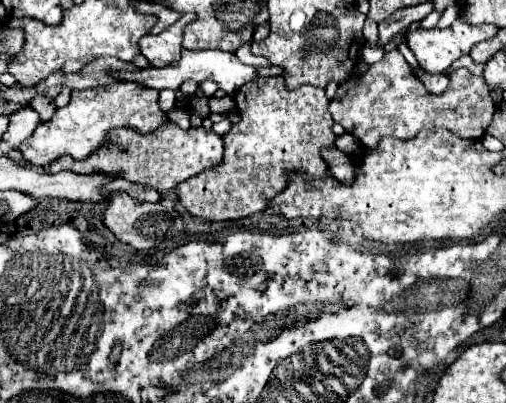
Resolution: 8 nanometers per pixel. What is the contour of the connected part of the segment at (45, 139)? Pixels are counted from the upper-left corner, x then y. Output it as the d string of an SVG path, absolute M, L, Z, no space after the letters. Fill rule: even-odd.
M109 83L109 87L105 85L105 87L83 89L83 91L75 89L71 93L69 105L57 109L49 121L39 123L35 127L33 135L29 139L25 139L25 143L21 143L17 147L17 151L23 155L25 163L35 165L35 167L45 167L63 155L71 155L77 161L85 159L93 149L97 149L99 145L105 145L109 141L109 129L113 129L113 127L131 127L141 133L151 133L159 125L163 125L167 119L165 113L157 107L157 95L159 95L157 91L145 91L145 87L129 87L129 83Z

